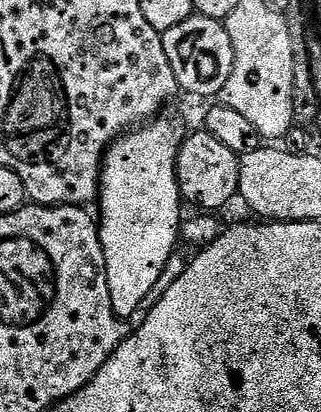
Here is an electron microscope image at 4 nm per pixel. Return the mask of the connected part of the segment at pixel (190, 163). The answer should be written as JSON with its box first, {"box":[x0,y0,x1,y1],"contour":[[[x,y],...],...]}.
{"box":[176,129,240,213],"contour":[[[197,129],[180,144],[176,157],[176,181],[180,186],[180,198],[185,204],[193,203],[204,213],[219,212],[219,207],[226,206],[232,198],[235,200],[240,190],[239,158],[230,153],[222,141],[214,141],[208,131]]]}

